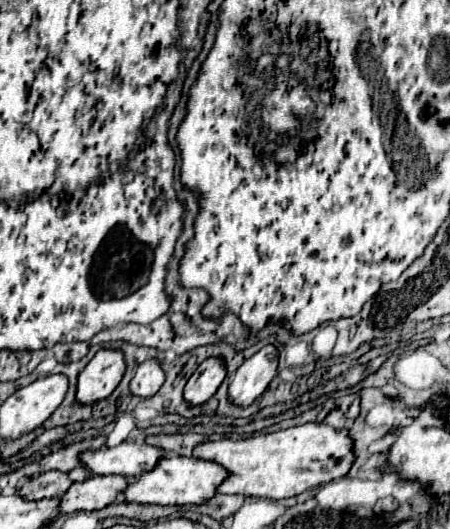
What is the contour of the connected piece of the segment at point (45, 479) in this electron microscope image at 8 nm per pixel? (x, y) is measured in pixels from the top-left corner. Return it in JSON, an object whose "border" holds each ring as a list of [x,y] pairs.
{"border":[[[48,471],[32,477],[24,487],[16,491],[18,497],[24,501],[40,501],[50,497],[60,497],[70,487],[70,481],[60,471]]]}

